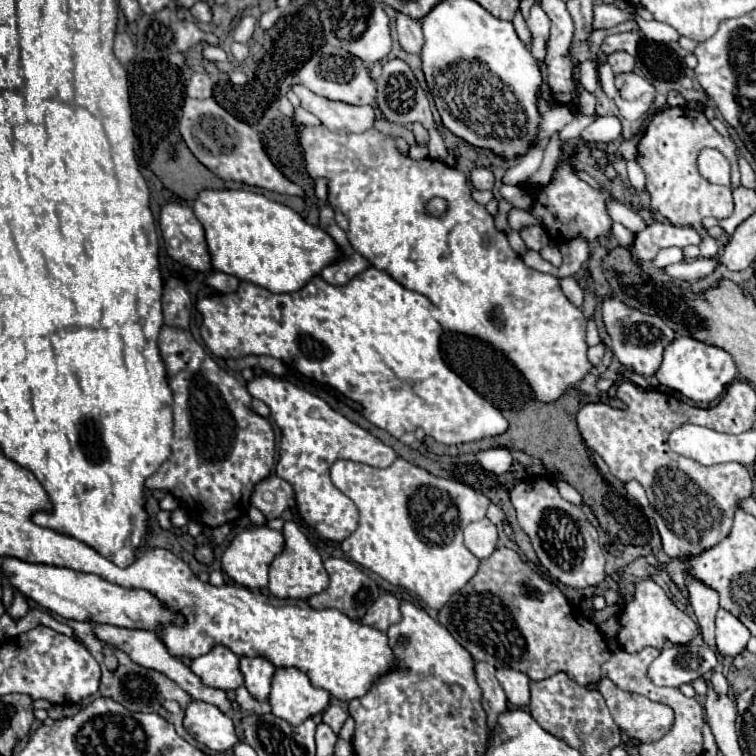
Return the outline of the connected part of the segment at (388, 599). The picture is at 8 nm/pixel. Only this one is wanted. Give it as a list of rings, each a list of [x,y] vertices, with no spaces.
[[[390,593],[380,595],[366,611],[366,615],[360,619],[364,625],[376,627],[380,631],[386,631],[390,625],[400,621],[400,609],[398,609],[398,599]]]

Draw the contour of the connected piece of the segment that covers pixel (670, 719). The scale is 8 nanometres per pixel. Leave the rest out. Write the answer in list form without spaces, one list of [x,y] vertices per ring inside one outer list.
[[[602,677],[598,683],[598,691],[602,693],[602,697],[606,699],[606,705],[614,717],[614,721],[618,723],[618,727],[632,739],[638,739],[642,743],[654,743],[658,739],[662,739],[662,735],[666,731],[670,731],[670,727],[674,725],[674,711],[668,705],[650,701],[642,695],[636,693],[628,693],[622,691],[620,687],[614,687],[614,683],[608,677]]]

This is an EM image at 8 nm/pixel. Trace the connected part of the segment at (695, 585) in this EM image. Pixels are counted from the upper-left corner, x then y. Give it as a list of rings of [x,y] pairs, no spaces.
[[[698,581],[690,583],[688,593],[690,593],[690,603],[694,609],[696,621],[700,625],[702,639],[708,647],[714,647],[716,645],[716,641],[714,641],[714,619],[718,613],[718,593],[712,591],[710,587],[698,583]]]

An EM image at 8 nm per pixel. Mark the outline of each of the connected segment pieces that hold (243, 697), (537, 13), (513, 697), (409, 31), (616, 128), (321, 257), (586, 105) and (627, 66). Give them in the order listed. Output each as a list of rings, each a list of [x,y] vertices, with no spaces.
[[[244,685],[238,687],[238,691],[236,691],[236,701],[238,701],[238,705],[242,707],[242,713],[258,713],[258,715],[262,715],[262,713],[268,713],[268,711],[270,711],[270,703],[268,703],[268,701],[266,701],[266,703],[258,703],[258,699],[254,699],[254,697],[246,691]]]
[[[534,5],[530,9],[530,17],[528,17],[528,29],[532,33],[532,55],[542,61],[546,55],[546,41],[548,41],[548,31],[550,31],[550,19],[548,15],[542,11],[540,5]]]
[[[496,669],[496,679],[502,685],[508,701],[514,707],[524,707],[530,703],[530,687],[528,687],[528,675],[524,675],[522,671],[516,669]]]
[[[398,13],[398,39],[400,39],[400,45],[406,53],[420,53],[422,49],[422,43],[424,43],[424,37],[422,37],[422,27],[416,19],[410,19],[408,15],[402,15]]]
[[[596,117],[580,137],[588,143],[610,143],[610,139],[620,137],[620,121],[616,117]]]
[[[202,189],[192,209],[206,233],[212,269],[266,287],[274,293],[292,293],[302,289],[322,271],[322,267],[340,257],[334,239],[320,227],[308,225],[290,207],[270,201],[254,191]]]
[[[576,63],[576,71],[574,71],[574,75],[576,75],[578,91],[580,91],[580,95],[578,95],[578,109],[580,109],[584,115],[594,115],[596,109],[596,97],[590,95],[590,93],[580,85],[580,81],[578,81],[578,63]]]
[[[612,53],[612,55],[608,55],[608,61],[610,61],[612,71],[616,75],[632,73],[634,71],[634,57],[628,55],[628,53]]]

